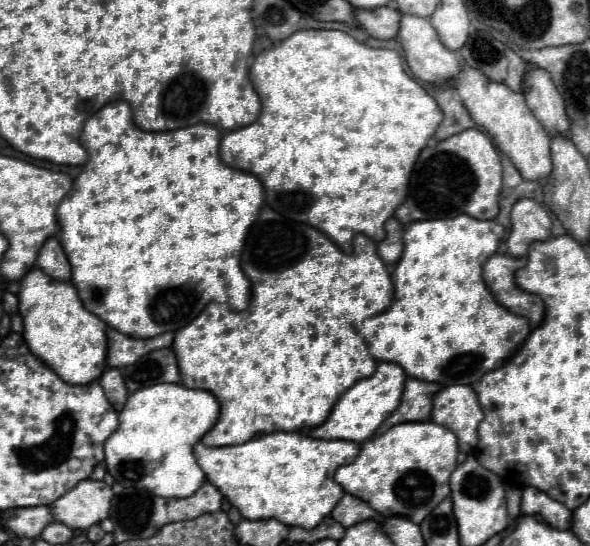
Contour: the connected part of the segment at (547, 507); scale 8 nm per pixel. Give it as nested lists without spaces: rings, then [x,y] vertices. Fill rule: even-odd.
[[[525,487],[521,497],[521,515],[539,515],[543,521],[553,525],[555,529],[571,527],[571,509],[563,507],[563,503],[551,499],[547,493]]]

